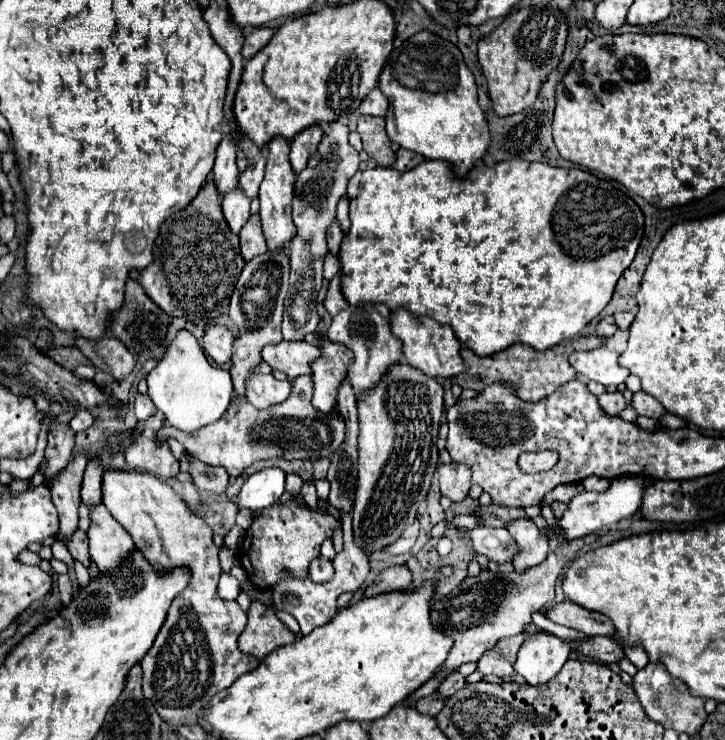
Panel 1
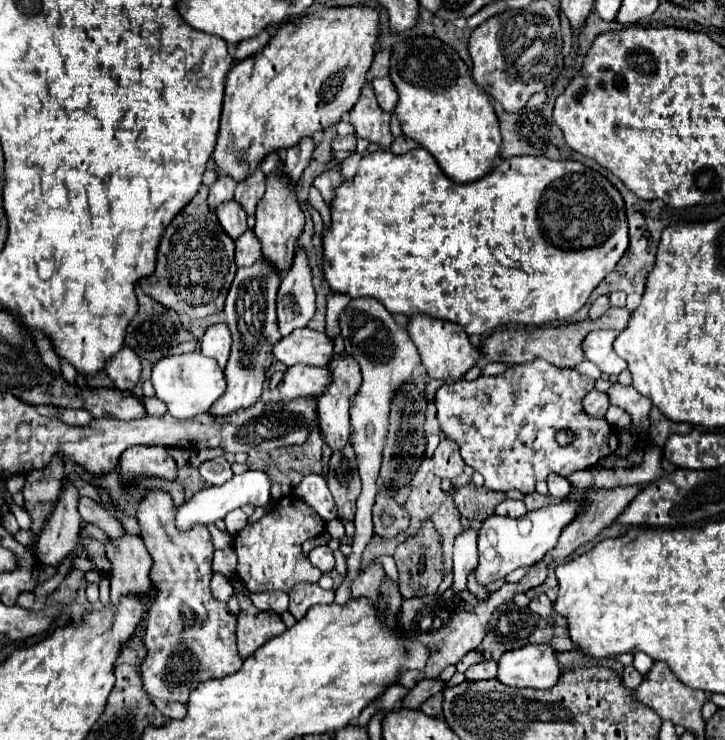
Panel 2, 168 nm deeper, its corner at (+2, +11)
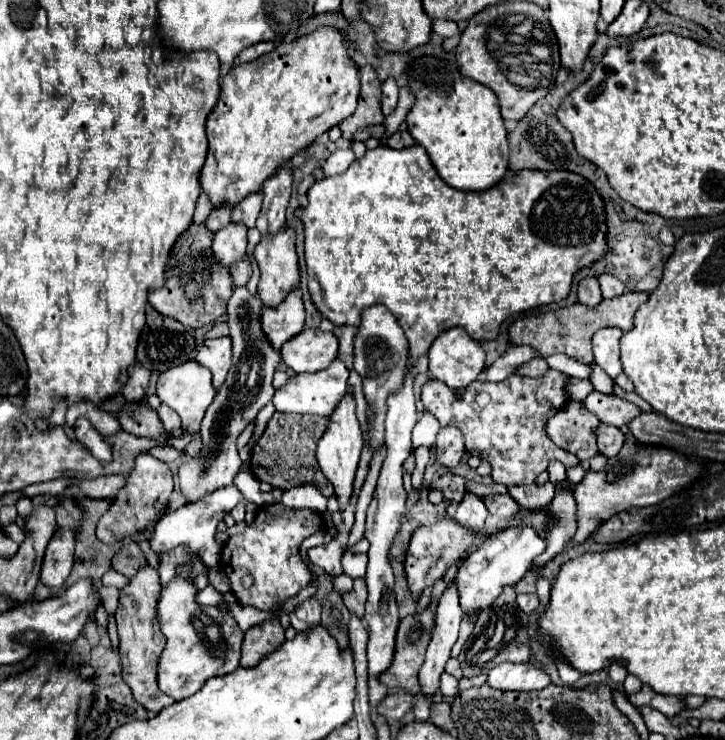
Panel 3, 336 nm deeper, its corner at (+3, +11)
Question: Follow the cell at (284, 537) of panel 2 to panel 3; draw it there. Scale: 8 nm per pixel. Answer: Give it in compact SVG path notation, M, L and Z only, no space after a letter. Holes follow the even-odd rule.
M282 503L262 505L256 513L256 519L242 533L232 535L222 547L220 567L230 581L230 589L236 599L244 605L252 605L262 611L272 611L276 605L282 605L294 597L300 589L310 583L310 571L300 557L300 545L306 537L314 535L324 527L320 515L312 509L290 509ZM242 575L254 575L256 583L250 589L242 587Z

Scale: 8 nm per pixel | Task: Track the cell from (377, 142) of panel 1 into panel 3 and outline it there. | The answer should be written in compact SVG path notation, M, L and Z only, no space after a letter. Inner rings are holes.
M364 63L358 65L356 69L360 73L360 97L358 97L358 107L352 113L352 117L346 117L346 121L342 121L338 127L342 131L342 137L346 141L350 141L350 135L360 129L360 127L368 127L368 125L378 125L384 123L384 113L380 109L380 79L374 71L372 65Z

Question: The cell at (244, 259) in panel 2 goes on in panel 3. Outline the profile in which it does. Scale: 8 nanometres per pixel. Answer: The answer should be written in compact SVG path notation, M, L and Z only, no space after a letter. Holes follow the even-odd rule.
M244 257L244 259L238 261L238 263L234 263L228 271L230 271L230 277L232 277L234 287L238 287L238 285L246 285L248 279L250 279L250 275L252 275L252 267L250 267L248 257Z

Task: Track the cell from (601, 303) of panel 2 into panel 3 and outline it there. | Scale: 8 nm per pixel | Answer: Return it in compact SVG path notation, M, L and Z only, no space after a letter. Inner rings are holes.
M586 277L578 283L578 301L588 307L596 307L602 301L602 291L594 277Z

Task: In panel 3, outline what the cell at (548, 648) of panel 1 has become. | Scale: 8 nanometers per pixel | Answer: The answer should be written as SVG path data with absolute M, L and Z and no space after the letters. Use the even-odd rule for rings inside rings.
M502 663L488 673L488 685L498 691L534 691L550 685L550 677L530 663Z

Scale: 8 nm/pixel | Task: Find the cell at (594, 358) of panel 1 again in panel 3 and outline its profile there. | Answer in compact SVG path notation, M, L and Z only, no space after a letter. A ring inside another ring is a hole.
M600 329L594 337L592 337L592 345L594 345L594 357L596 357L596 365L600 365L612 379L616 379L622 373L622 365L620 365L620 347L618 341L622 337L622 329Z

